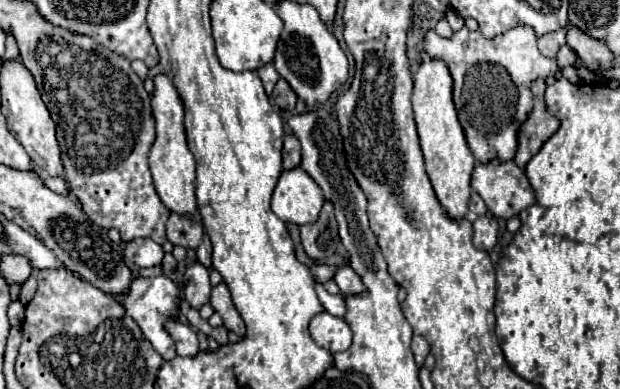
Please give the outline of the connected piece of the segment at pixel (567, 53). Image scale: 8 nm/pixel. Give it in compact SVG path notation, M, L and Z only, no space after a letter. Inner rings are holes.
M562 46L556 54L556 60L558 60L558 66L572 66L576 64L576 52L570 48L570 46Z

